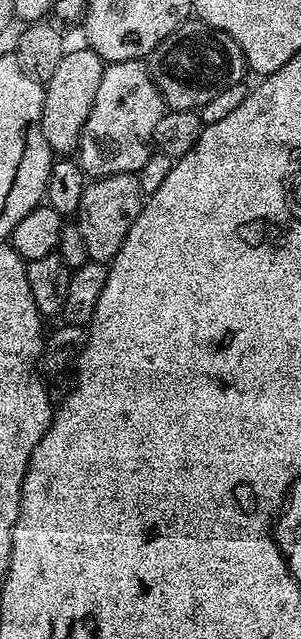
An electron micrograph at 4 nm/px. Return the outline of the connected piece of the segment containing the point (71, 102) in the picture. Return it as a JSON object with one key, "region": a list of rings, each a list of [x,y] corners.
{"region":[[[69,48],[55,68],[54,75],[44,85],[44,106],[40,126],[53,154],[72,155],[77,152],[82,127],[86,127],[90,107],[94,107],[94,95],[98,95],[98,83],[102,83],[105,64],[90,48]]]}

